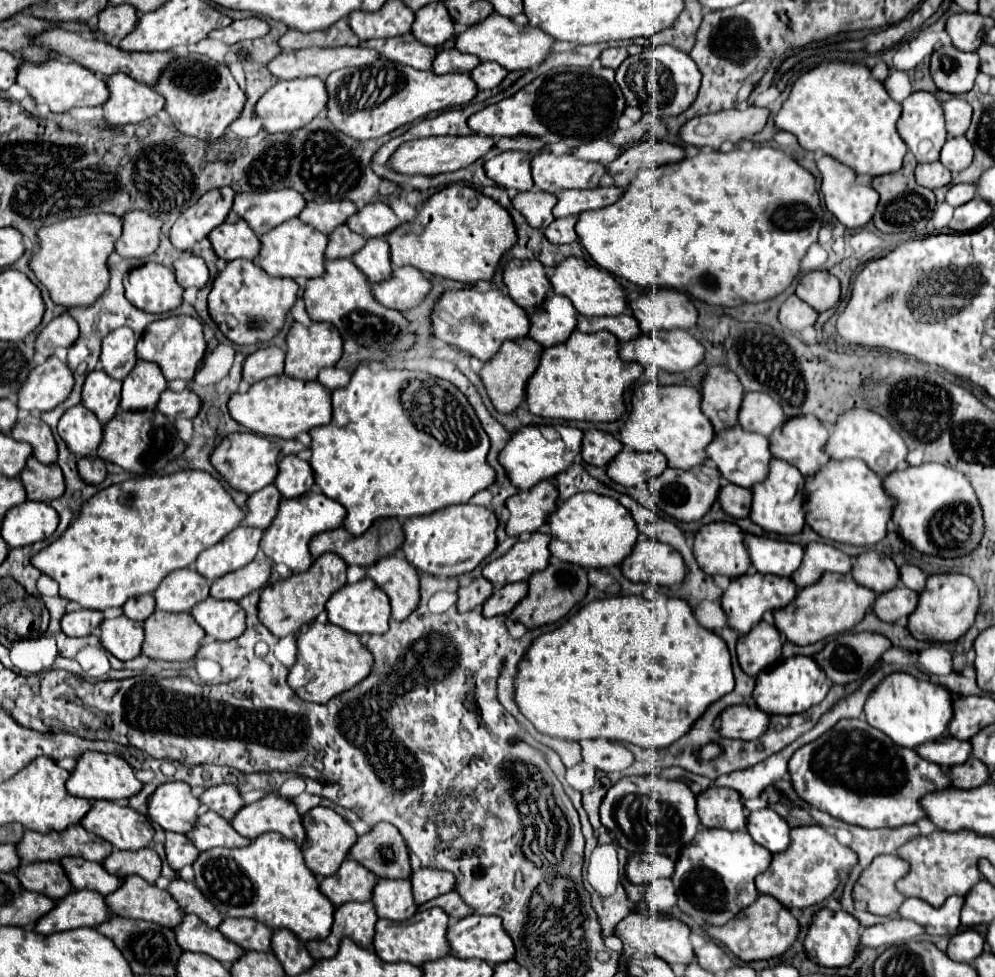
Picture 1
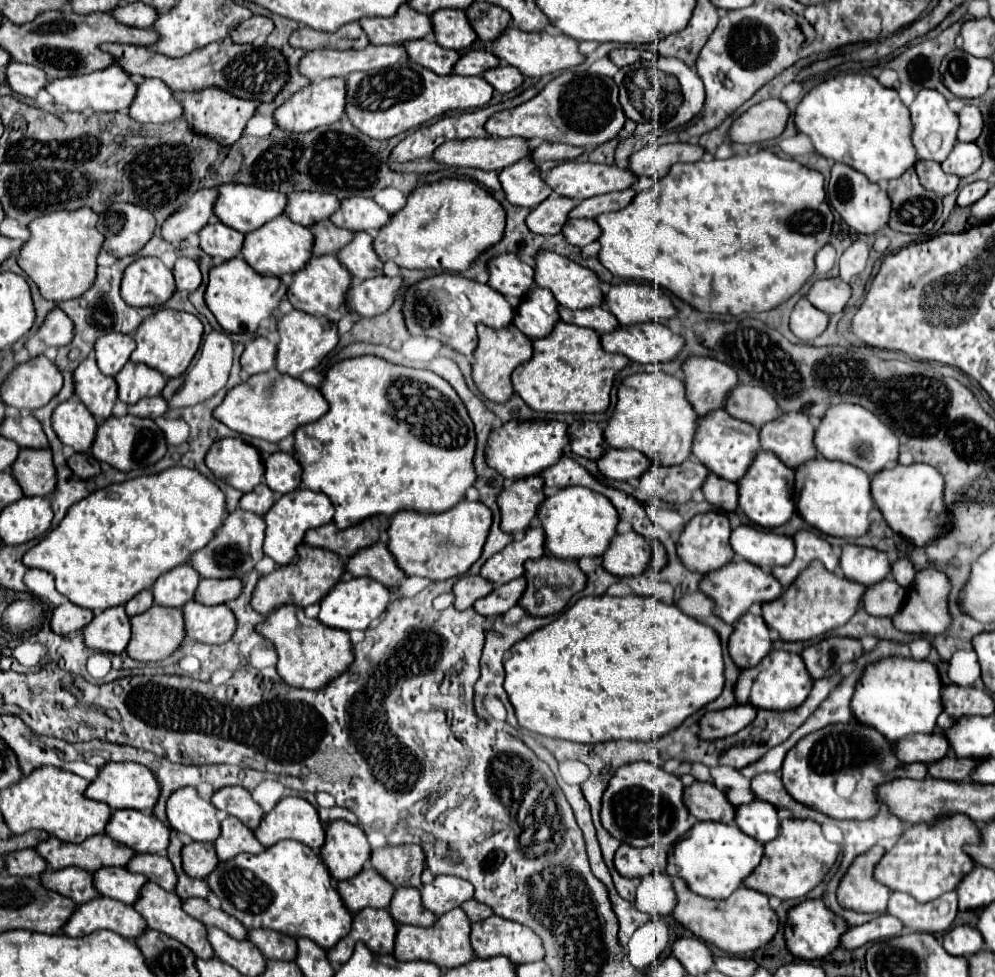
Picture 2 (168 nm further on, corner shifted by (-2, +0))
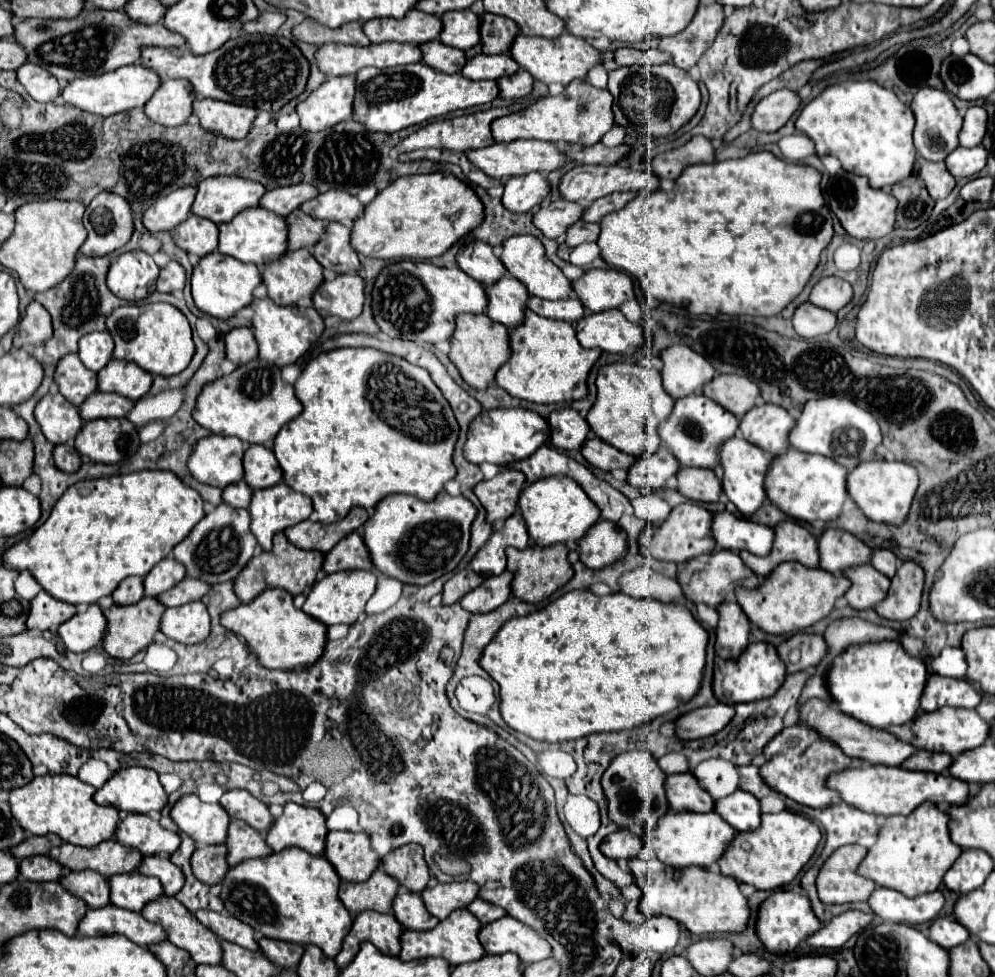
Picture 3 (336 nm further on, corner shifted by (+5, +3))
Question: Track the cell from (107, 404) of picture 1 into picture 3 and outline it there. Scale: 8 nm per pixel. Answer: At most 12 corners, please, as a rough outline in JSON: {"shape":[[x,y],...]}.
{"shape":[[77,354],[57,362],[53,382],[75,406],[97,390]]}

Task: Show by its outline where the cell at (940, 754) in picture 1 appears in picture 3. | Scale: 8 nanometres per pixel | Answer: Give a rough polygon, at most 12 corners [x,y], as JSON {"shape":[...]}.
{"shape":[[809,698],[799,724],[849,758],[901,766],[915,752],[891,732]]}

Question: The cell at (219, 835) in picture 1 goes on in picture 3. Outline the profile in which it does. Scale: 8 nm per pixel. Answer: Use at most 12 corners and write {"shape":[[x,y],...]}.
{"shape":[[231,820],[227,850],[231,866],[273,854],[261,832]]}

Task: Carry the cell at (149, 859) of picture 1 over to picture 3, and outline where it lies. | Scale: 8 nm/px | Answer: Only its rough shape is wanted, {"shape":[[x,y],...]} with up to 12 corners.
{"shape":[[147,856],[137,872],[159,878],[167,896],[185,884],[181,868],[165,856]]}

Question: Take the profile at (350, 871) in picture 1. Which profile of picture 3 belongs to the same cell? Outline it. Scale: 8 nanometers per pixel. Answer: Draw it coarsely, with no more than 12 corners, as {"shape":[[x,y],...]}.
{"shape":[[381,870],[367,882],[341,882],[351,916],[391,912],[399,882]]}

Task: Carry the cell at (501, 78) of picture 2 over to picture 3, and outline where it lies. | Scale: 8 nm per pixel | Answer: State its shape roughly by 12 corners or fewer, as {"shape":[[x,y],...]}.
{"shape":[[525,70],[515,78],[499,78],[505,100],[525,98],[533,90],[533,76]]}

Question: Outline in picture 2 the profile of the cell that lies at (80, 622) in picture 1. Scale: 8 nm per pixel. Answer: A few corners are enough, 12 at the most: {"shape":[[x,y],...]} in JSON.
{"shape":[[64,603],[52,611],[54,633],[68,635],[94,619],[90,609]]}

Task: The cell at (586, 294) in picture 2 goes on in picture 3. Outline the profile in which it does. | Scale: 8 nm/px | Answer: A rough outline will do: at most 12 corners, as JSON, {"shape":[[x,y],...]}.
{"shape":[[535,236],[507,238],[499,260],[531,296],[573,296]]}

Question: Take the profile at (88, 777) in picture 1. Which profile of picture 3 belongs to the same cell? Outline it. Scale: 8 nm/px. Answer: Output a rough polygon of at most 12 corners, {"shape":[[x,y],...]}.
{"shape":[[139,766],[113,774],[93,798],[129,814],[161,812],[159,774]]}

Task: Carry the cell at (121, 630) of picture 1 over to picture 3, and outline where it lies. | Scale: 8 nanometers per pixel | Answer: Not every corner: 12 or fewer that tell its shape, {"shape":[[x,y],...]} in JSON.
{"shape":[[97,604],[57,628],[71,652],[99,646],[107,620]]}

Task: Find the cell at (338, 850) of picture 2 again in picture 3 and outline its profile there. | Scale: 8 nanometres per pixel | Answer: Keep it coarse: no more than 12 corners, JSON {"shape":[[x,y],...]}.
{"shape":[[329,832],[325,856],[341,880],[365,882],[381,856],[365,832]]}

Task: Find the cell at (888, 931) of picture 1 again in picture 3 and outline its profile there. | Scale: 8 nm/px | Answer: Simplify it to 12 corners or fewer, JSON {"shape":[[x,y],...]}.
{"shape":[[847,910],[823,924],[805,944],[841,948],[873,922],[873,914]]}

